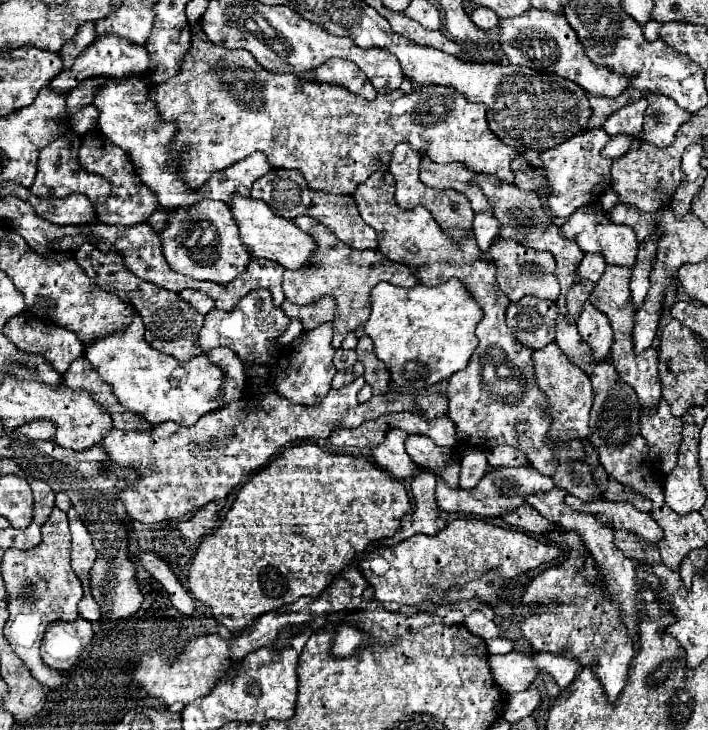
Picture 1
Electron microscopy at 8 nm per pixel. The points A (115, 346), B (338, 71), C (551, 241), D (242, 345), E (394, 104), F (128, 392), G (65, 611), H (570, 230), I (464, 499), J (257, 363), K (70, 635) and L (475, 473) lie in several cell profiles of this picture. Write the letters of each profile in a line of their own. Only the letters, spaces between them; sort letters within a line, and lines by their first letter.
A F
B
C
D J
E
G
H
I
K
L

